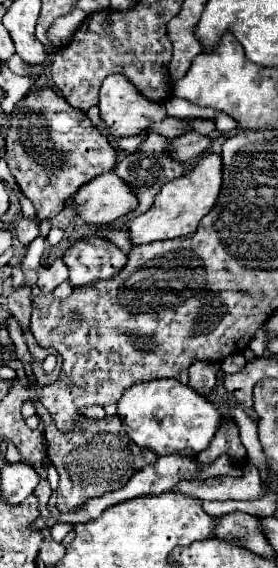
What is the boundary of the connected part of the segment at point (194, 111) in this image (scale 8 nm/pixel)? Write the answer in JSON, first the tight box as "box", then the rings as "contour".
{"box":[164,97,215,120],"contour":[[[171,97],[164,102],[168,116],[176,118],[201,117],[214,120],[215,110],[211,108],[199,107],[185,99]]]}

